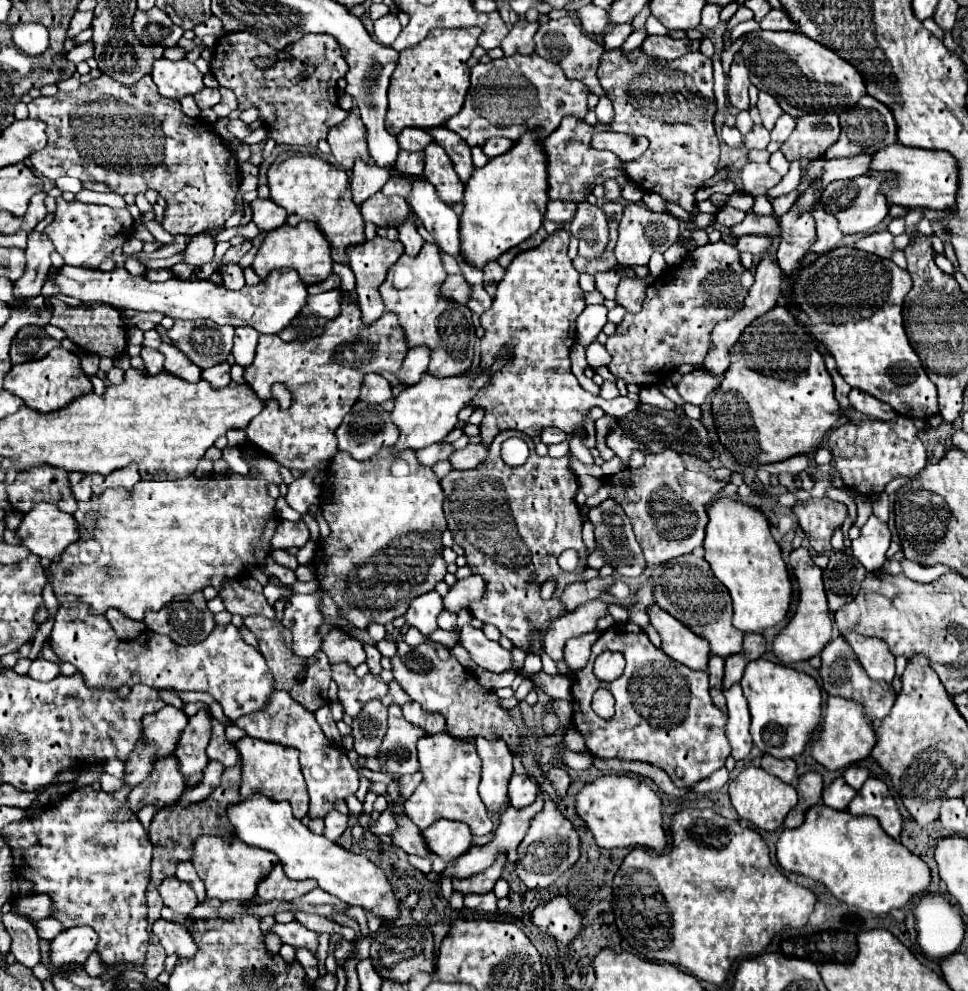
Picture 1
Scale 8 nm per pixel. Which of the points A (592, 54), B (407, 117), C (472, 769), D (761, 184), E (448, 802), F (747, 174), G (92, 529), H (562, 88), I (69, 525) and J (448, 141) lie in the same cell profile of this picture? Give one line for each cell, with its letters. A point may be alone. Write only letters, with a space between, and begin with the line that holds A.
A
B
C E
D F
G
H
I
J

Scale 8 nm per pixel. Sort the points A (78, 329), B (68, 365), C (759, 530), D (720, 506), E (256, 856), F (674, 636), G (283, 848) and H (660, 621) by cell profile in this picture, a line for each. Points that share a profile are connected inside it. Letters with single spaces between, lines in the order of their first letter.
A
B
C D
E
F H
G

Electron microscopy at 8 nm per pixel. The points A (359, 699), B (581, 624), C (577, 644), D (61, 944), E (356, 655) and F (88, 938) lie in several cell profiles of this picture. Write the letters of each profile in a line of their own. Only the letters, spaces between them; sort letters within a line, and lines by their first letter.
A
B
C
D F
E

